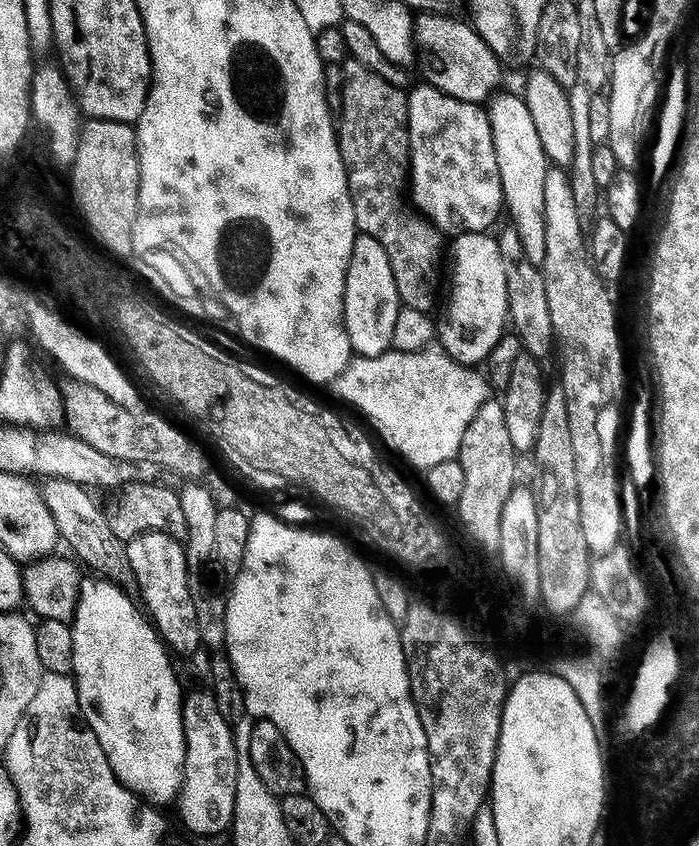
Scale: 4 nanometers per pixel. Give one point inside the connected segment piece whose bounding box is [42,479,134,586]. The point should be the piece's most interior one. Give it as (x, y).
(84, 526)

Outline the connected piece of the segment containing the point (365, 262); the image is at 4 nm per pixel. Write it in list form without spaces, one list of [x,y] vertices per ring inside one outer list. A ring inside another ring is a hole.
[[[363,234],[357,235],[344,299],[346,330],[357,357],[373,360],[393,351],[394,325],[398,322],[401,307],[398,282],[394,282],[394,270],[382,242]]]

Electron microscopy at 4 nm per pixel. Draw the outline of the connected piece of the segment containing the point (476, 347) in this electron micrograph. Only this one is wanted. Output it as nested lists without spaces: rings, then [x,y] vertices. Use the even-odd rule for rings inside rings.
[[[459,256],[451,258],[452,297],[444,317],[438,320],[438,340],[443,351],[465,366],[480,366],[492,356],[492,351],[510,324],[506,266],[502,256]]]

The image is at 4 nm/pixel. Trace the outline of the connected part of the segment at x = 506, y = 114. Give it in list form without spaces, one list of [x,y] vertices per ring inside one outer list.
[[[523,95],[492,97],[486,111],[494,134],[494,148],[498,150],[498,170],[502,174],[504,203],[507,215],[512,215],[511,227],[516,230],[544,227],[546,210],[546,174],[550,161],[546,150],[542,150],[542,138],[538,138],[538,126],[526,106]]]

